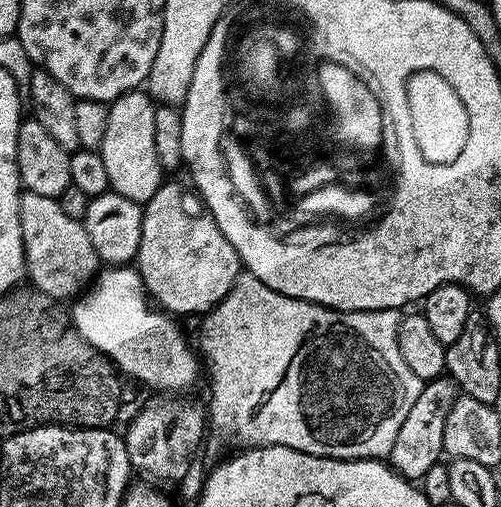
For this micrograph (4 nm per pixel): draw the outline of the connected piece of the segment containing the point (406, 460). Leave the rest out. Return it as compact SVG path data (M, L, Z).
M443 375L435 381L423 384L420 399L416 399L412 411L408 411L408 419L404 419L396 443L392 443L388 461L407 479L421 479L428 467L439 464L444 457L444 423L452 403L460 396L460 390L449 376Z

